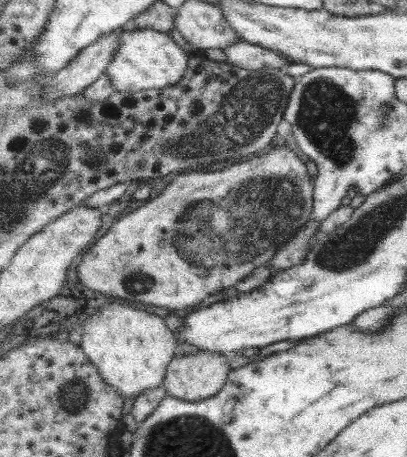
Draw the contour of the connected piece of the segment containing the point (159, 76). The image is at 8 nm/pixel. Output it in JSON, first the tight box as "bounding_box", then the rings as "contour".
{"bounding_box":[108,28,190,92],"contour":[[[138,28],[124,31],[119,54],[108,74],[117,90],[137,92],[145,89],[164,89],[178,85],[189,72],[190,47],[179,44],[169,33],[157,29]]]}

